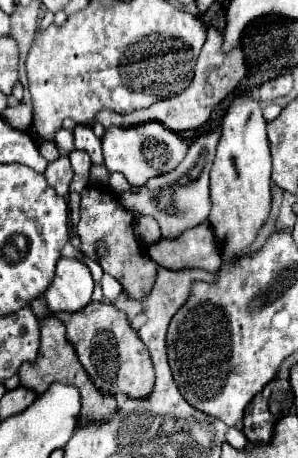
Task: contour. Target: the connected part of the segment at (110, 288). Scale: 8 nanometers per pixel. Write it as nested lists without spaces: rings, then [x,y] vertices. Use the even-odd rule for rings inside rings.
[[[108,273],[102,275],[100,285],[102,285],[102,289],[104,289],[104,299],[106,299],[106,301],[112,301],[116,295],[122,293],[122,285],[120,285],[112,275],[108,275]]]

